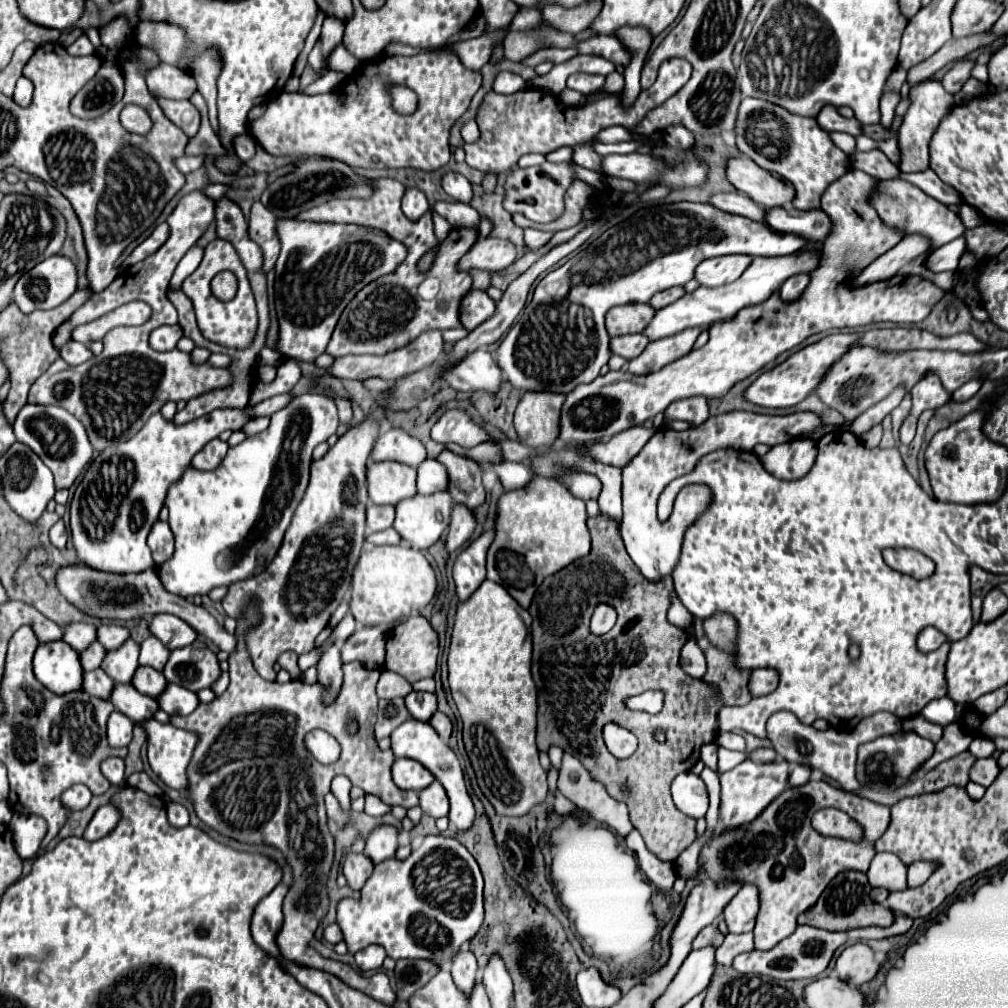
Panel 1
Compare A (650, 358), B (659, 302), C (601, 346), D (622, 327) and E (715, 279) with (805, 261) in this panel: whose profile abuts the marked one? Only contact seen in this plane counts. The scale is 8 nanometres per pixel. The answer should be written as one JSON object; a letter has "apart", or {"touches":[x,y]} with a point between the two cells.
{"A":{"touches":[675,334]},"B":{"touches":[671,302]},"C":{"touches":[781,254]},"D":{"touches":[650,321]},"E":{"touches":[729,282]}}

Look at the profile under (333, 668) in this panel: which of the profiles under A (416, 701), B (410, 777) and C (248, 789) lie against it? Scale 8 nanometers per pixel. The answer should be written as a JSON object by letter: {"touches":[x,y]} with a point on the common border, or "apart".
{"A":"apart","B":"apart","C":{"touches":[337,688]}}

